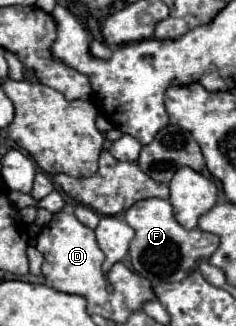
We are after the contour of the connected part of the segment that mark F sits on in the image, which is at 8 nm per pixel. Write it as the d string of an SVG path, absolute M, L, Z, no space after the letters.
M146 198L130 206L124 214L124 220L134 228L136 236L130 242L130 264L136 274L148 278L152 284L158 282L178 282L186 278L200 260L208 260L216 248L218 238L214 234L202 232L200 228L186 230L182 228L172 212L172 204L160 198Z

